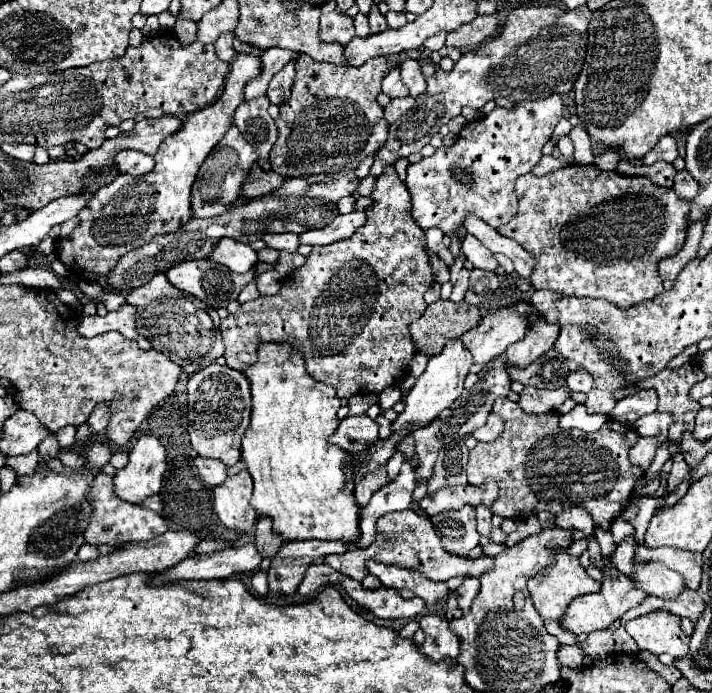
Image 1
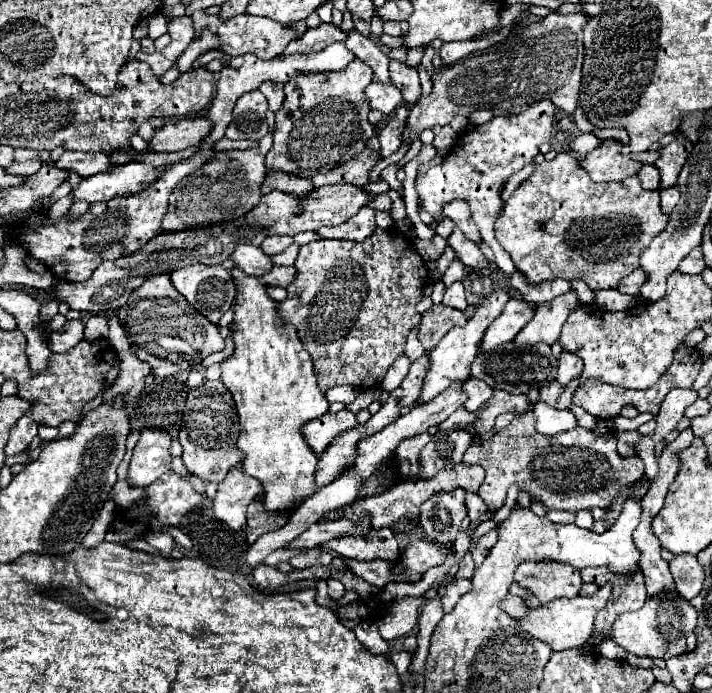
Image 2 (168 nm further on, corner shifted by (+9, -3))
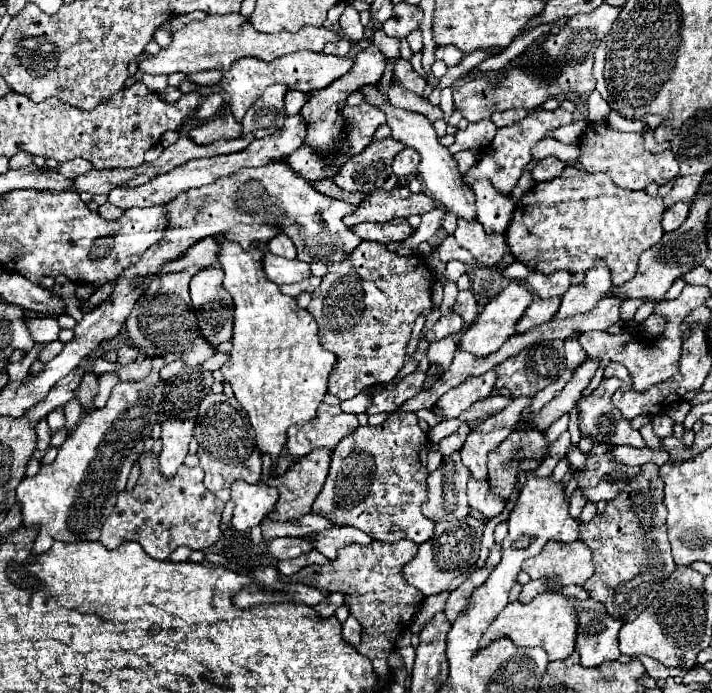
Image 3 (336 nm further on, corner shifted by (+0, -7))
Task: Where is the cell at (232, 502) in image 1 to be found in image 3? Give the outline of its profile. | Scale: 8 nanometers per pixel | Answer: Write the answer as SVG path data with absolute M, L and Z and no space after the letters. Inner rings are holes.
M237 480L231 486L231 500L235 502L233 510L233 528L235 530L251 530L253 526L259 526L261 520L275 508L275 502L279 498L277 488L267 486L265 482L249 484L245 480Z

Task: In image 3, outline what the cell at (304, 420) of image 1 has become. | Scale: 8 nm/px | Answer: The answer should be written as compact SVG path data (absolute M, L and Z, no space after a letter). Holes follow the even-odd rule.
M217 238L221 244L219 262L225 272L223 284L235 302L233 350L229 362L221 366L221 374L251 416L259 452L269 454L273 464L277 464L287 450L287 428L317 416L317 408L327 394L327 378L335 356L321 348L313 316L299 308L295 298L281 294L277 284L265 280L261 272L261 256L265 252L259 248L243 250L235 242Z

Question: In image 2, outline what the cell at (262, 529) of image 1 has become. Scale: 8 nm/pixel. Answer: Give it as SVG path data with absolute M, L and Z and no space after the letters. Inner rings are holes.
M260 496L254 498L248 506L248 544L254 544L262 534L280 528L288 522L288 516L272 516L272 512L264 512L264 504L260 504Z

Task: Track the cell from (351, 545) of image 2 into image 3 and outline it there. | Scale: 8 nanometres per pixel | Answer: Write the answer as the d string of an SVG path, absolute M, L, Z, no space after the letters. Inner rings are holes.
M339 526L329 532L321 532L321 536L313 536L313 538L317 540L317 550L323 556L327 556L329 560L337 558L337 552L349 544L369 546L375 542L371 536L367 536L365 532L361 532L359 528L353 528L353 526Z

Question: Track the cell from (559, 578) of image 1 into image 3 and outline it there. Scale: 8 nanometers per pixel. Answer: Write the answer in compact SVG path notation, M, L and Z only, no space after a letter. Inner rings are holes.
M545 544L545 548L533 556L527 558L523 564L523 572L527 572L531 576L531 580L545 580L551 588L555 586L583 586L591 576L593 576L593 564L591 564L591 552L589 548L585 548L585 544Z

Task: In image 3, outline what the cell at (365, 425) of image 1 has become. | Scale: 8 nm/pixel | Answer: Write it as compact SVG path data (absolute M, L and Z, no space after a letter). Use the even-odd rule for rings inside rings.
M321 404L321 412L315 420L303 426L291 426L287 432L287 448L291 456L285 456L277 468L271 468L273 476L283 474L295 460L307 456L315 448L335 448L341 438L351 434L359 426L355 414L345 414L339 406Z

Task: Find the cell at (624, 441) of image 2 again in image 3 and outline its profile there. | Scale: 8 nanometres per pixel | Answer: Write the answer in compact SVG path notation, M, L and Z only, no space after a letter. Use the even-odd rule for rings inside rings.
M603 380L591 396L581 400L579 404L579 420L581 420L581 434L591 436L593 442L605 442L609 446L633 446L643 448L645 440L641 438L639 430L629 426L629 420L619 418L617 410L611 404L613 392L621 386L619 380Z

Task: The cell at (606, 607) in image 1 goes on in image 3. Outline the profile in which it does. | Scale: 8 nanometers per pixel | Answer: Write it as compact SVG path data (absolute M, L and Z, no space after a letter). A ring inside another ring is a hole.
M545 592L535 596L535 600L523 604L523 602L509 602L505 610L489 624L485 630L481 644L493 642L497 636L509 636L517 646L523 648L535 648L541 646L547 650L551 660L565 660L575 652L575 640L577 640L577 628L579 628L579 612L591 610L591 612L605 612L605 606L593 598L577 600L571 596L561 596L553 592Z

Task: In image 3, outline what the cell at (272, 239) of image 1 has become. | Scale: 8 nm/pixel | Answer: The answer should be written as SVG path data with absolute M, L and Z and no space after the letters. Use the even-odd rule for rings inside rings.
M279 234L269 242L269 252L275 256L283 256L283 258L297 258L297 250L293 246L293 240L285 234Z

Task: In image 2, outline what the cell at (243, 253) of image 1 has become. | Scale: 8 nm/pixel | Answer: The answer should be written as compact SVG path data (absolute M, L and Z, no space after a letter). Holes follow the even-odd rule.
M238 246L234 254L230 256L234 266L242 268L250 276L262 276L264 272L270 272L274 268L274 262L260 246Z

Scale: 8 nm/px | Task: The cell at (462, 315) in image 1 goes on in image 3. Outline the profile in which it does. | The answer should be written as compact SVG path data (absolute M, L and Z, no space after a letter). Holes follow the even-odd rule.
M455 312L447 314L447 316L441 316L433 328L427 332L427 340L429 342L439 342L443 338L449 338L449 336L459 336L461 330L463 330L465 322L461 316L457 316Z

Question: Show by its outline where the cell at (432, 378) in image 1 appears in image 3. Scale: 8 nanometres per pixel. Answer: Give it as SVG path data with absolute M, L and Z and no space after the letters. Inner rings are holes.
M511 282L501 294L497 294L497 296L485 306L485 310L477 316L477 320L473 320L473 324L461 334L461 340L459 340L457 348L463 350L463 352L471 352L471 354L477 356L477 358L485 358L485 356L489 356L491 352L497 352L497 350L503 346L503 342L505 342L509 336L513 336L515 324L517 324L517 320L523 316L525 308L531 304L531 300L533 300L533 296L531 296L531 292L527 290L525 284Z

